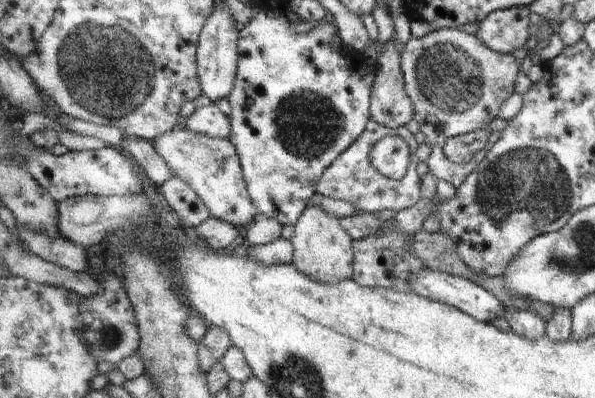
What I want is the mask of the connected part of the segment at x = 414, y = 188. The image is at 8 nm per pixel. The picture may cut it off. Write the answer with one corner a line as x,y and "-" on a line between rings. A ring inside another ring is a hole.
371,120
367,125
367,131
363,133
355,144
352,144
340,157
334,161
330,168
323,173
322,179
318,184
317,191
326,198
342,199
350,202
360,212
378,213
384,209
392,209
395,212
410,209
418,203
422,197
422,179
416,171
420,161
419,144
414,137
414,133
408,127
402,126
396,129
387,128
376,121
-
388,136
398,136
406,140
411,147
411,165
407,175
401,180
395,180
382,175
372,163
371,155
374,146

